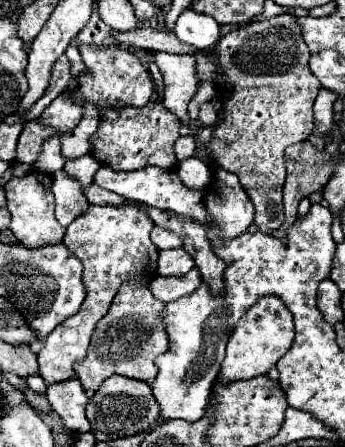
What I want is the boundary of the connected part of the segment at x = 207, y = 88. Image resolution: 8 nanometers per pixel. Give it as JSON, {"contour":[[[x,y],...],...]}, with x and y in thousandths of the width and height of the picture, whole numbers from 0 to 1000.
{"contour":[[[588,181],[588,186],[577,190],[577,204],[571,204],[571,213],[565,213],[565,217],[554,221],[554,230],[548,230],[548,262],[554,262],[554,266],[571,266],[577,239],[583,239],[588,230],[612,226],[612,221],[617,221],[617,213],[623,213],[623,195]]]}

